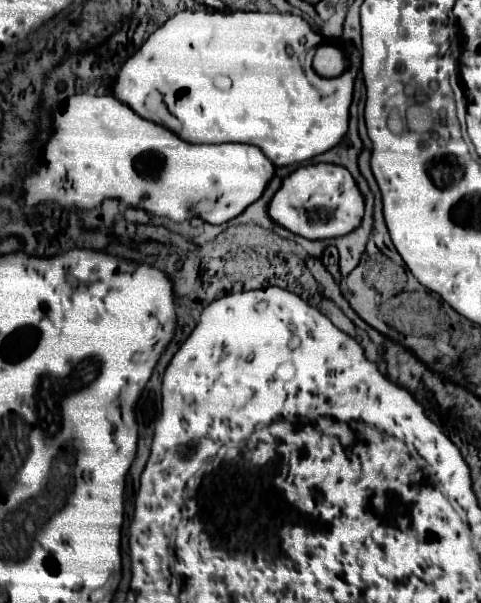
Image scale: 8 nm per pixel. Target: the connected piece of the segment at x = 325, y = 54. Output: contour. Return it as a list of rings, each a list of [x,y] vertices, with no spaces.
[[[322,43],[316,49],[314,69],[316,69],[318,75],[336,77],[336,75],[342,75],[346,67],[348,67],[348,59],[346,59],[346,53],[340,47],[330,45],[330,43]]]

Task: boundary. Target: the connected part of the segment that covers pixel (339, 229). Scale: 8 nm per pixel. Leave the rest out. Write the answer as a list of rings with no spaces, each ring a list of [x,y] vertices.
[[[334,163],[304,165],[282,181],[282,187],[270,201],[268,215],[278,225],[304,239],[334,239],[360,227],[364,217],[364,197],[346,167]]]

